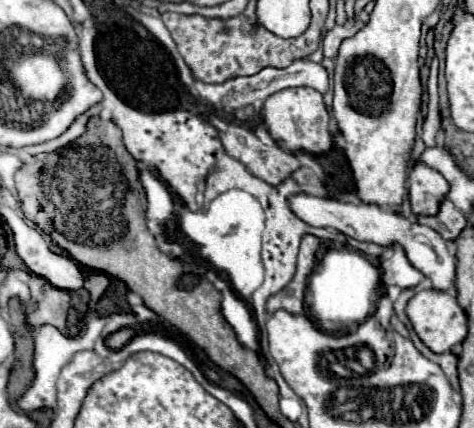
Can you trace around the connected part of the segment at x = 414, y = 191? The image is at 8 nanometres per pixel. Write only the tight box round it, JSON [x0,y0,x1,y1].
[408,162,448,214]

